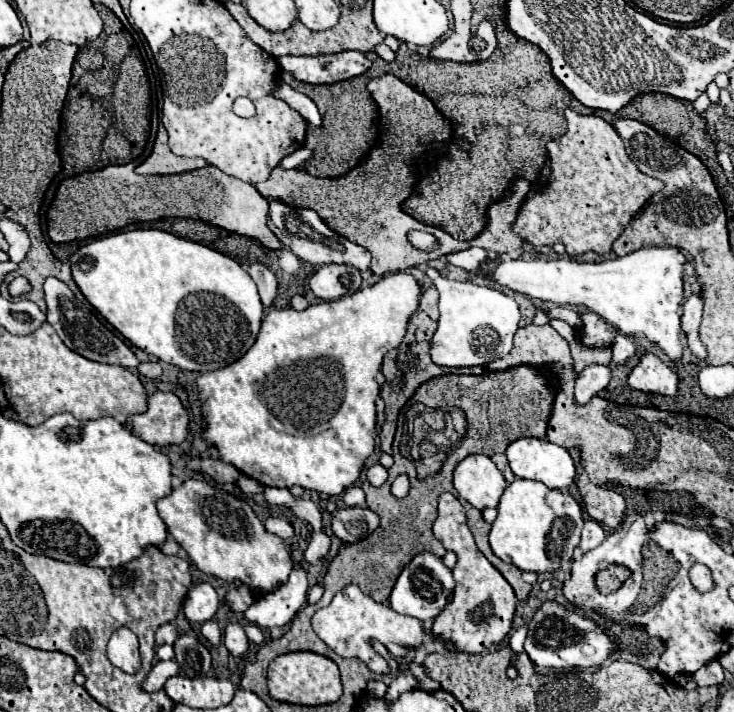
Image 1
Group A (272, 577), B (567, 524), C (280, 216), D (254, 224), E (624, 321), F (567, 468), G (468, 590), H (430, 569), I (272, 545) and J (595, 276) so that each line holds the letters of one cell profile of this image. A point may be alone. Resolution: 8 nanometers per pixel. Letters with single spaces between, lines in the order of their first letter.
A I
B
C
D
E J
F
G
H

